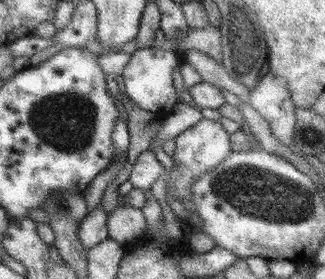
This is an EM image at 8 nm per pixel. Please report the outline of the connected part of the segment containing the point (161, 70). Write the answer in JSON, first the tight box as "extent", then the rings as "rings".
{"extent":[119,46,181,112],"rings":[[[152,46],[138,49],[133,52],[119,80],[127,96],[143,110],[171,112],[181,100],[172,82],[172,74],[179,68],[178,64],[178,54],[172,48]]]}

